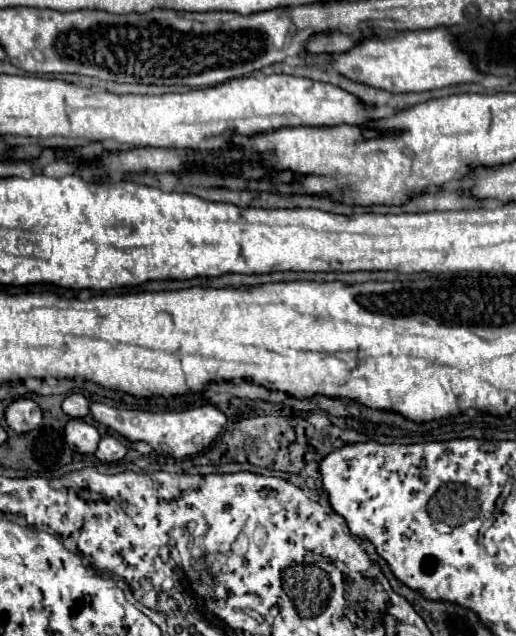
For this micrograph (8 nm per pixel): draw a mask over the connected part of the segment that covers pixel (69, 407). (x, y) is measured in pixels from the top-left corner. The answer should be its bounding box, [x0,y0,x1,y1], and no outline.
[62,394,88,418]

